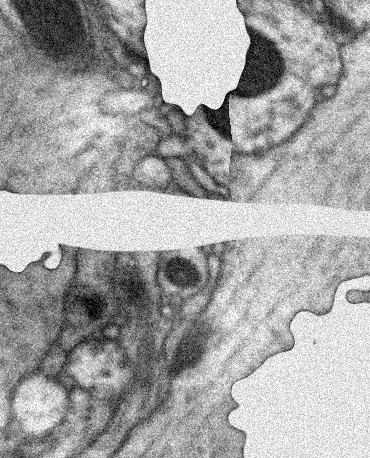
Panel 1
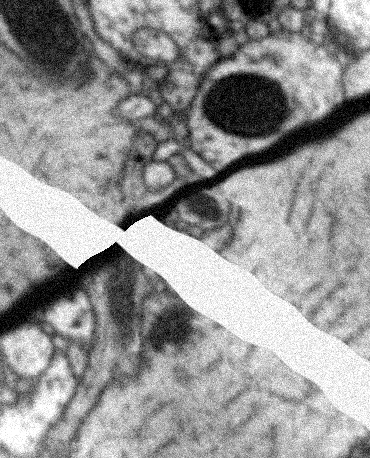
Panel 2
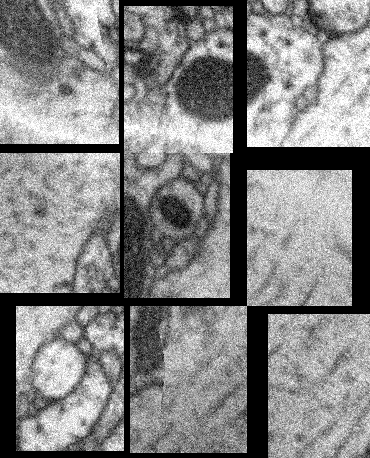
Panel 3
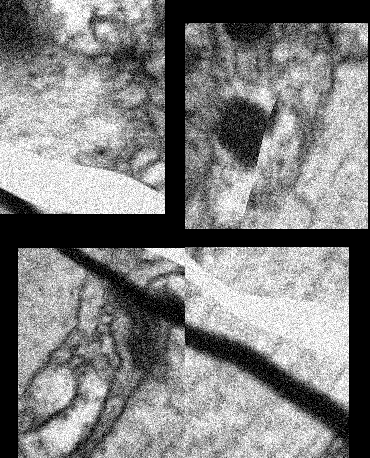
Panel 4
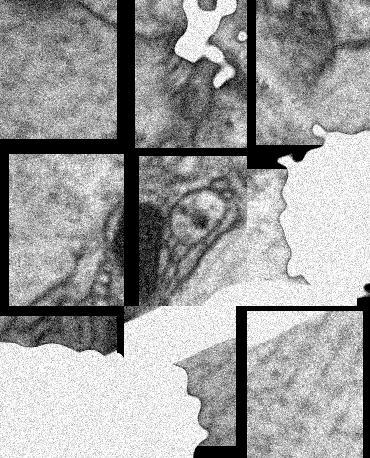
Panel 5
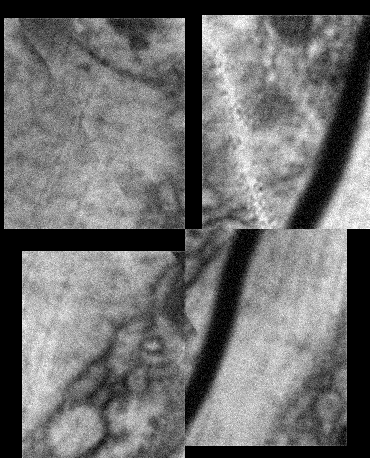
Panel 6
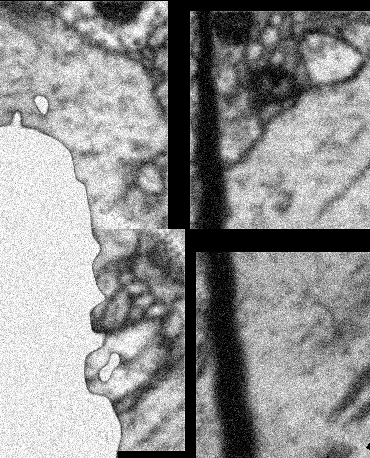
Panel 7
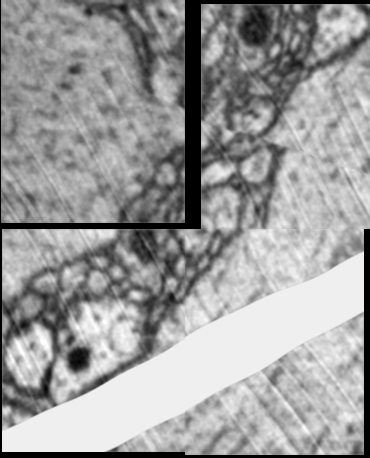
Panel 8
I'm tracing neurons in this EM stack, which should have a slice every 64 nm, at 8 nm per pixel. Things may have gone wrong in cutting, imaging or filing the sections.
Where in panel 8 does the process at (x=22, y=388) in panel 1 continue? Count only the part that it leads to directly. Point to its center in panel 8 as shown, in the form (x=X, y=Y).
(x=28, y=357)

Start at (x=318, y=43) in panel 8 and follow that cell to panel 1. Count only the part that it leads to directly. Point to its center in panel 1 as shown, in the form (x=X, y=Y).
(x=355, y=3)

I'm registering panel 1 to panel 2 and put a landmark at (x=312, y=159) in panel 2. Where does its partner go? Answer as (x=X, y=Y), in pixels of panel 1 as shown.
(x=350, y=156)

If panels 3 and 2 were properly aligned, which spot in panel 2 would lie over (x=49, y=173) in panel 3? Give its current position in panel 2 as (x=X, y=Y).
(x=48, y=165)

